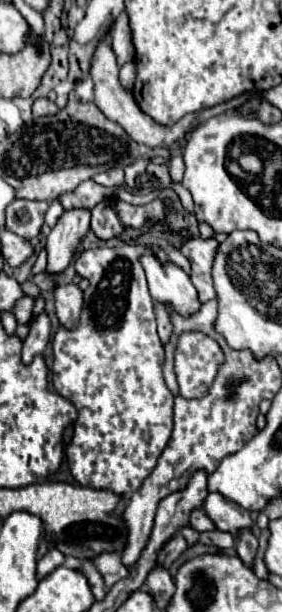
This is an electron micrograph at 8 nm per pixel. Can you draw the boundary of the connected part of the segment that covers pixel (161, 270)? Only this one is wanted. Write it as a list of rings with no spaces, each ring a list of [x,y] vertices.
[[[145,253],[141,257],[141,265],[145,269],[153,299],[169,305],[181,315],[189,315],[199,309],[201,303],[197,299],[197,289],[179,265],[173,261],[163,263],[153,253]]]

